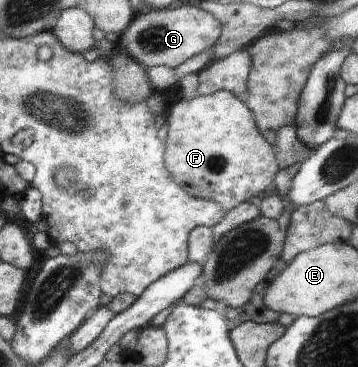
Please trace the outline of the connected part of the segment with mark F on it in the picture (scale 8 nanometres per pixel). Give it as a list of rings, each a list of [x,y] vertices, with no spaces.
[[[221,90],[209,95],[196,96],[177,102],[168,114],[167,146],[165,158],[169,158],[169,170],[173,170],[173,178],[181,182],[195,198],[211,200],[225,210],[225,213],[235,206],[247,202],[255,194],[262,195],[273,182],[277,172],[277,160],[273,148],[267,144],[267,139],[257,132],[255,115],[242,97],[237,97],[227,90]]]

